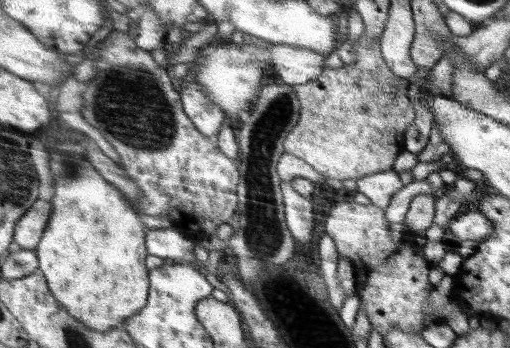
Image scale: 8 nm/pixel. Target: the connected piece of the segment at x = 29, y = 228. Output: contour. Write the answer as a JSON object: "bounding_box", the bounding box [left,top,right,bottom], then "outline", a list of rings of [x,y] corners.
{"bounding_box":[16,199,54,250],"outline":[[[48,199],[36,201],[16,225],[16,249],[33,250],[46,232],[50,214],[54,208]]]}

